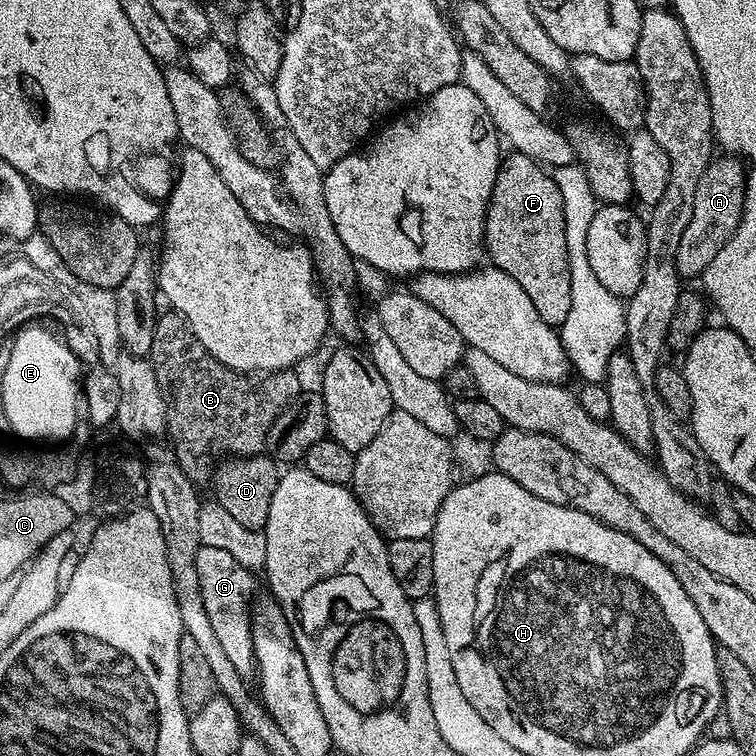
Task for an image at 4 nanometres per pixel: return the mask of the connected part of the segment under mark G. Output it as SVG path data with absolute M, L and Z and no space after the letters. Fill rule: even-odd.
M201 544L198 550L196 565L198 566L198 586L202 586L202 602L206 606L206 615L210 618L210 626L214 630L214 635L218 638L218 643L222 646L226 658L230 658L234 670L238 670L238 674L242 674L246 678L251 677L256 672L256 655L252 645L252 613L250 611L250 605L254 600L252 591L256 588L255 582L252 581L253 573L240 566L233 555L224 550L218 550L217 547L204 544Z

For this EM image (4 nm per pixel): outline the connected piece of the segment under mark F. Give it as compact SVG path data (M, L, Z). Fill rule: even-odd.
M512 152L501 159L484 219L484 247L487 259L492 259L489 261L495 267L510 274L510 278L514 278L514 282L518 282L518 286L526 290L530 302L534 302L534 310L542 314L542 322L553 326L566 322L566 313L570 311L570 262L566 254L566 222L562 214L562 194L551 171L546 170L540 161L531 160L521 152Z

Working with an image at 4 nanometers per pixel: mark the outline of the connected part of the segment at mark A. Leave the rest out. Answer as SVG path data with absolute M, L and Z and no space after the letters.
M724 154L721 157L721 160L720 157L713 159L712 163L706 166L706 174L702 174L702 178L698 181L698 191L694 194L694 214L691 215L686 232L682 234L678 244L677 274L681 278L688 278L688 276L703 277L706 266L710 266L710 262L714 262L718 250L722 250L722 246L726 246L726 242L730 242L730 238L736 232L738 222L742 218L744 185L746 183L745 161L732 154Z

